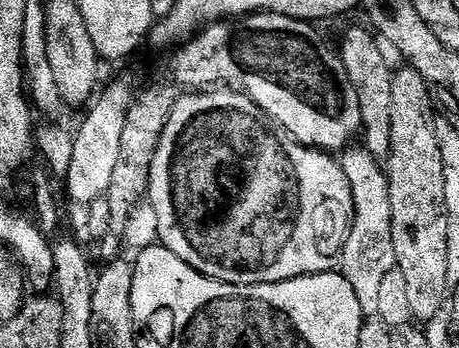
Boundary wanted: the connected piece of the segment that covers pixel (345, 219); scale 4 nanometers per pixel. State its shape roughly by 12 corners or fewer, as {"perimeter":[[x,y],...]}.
{"perimeter":[[240,90],[176,101],[147,189],[207,278],[334,271],[340,159]]}

